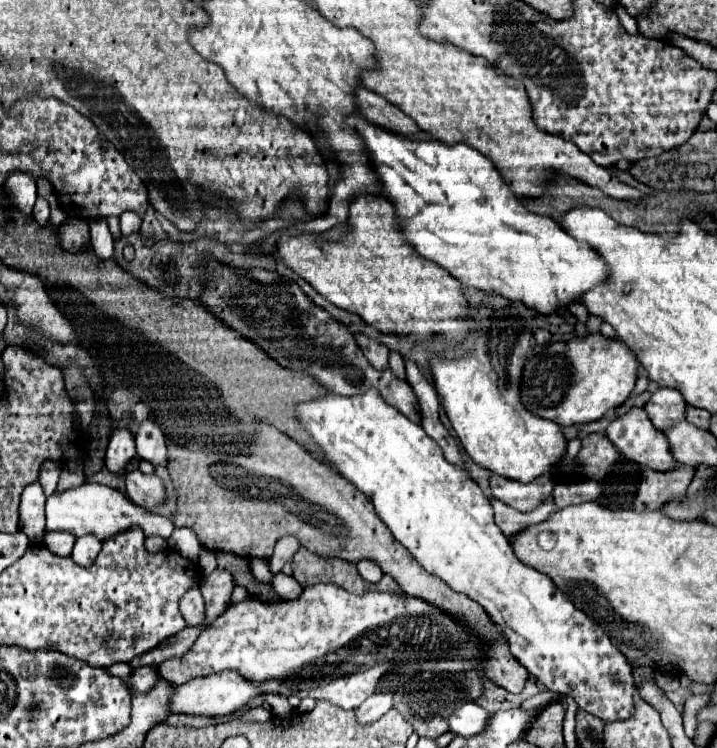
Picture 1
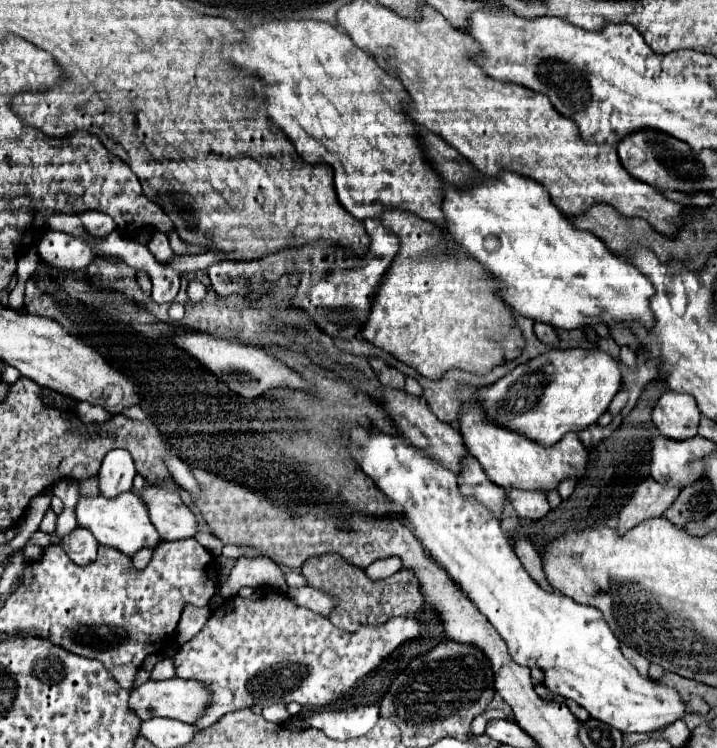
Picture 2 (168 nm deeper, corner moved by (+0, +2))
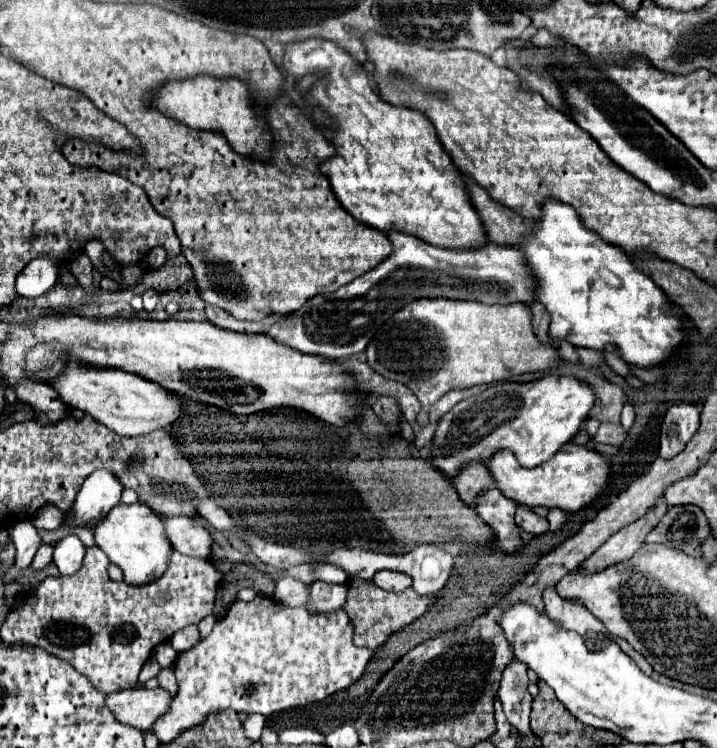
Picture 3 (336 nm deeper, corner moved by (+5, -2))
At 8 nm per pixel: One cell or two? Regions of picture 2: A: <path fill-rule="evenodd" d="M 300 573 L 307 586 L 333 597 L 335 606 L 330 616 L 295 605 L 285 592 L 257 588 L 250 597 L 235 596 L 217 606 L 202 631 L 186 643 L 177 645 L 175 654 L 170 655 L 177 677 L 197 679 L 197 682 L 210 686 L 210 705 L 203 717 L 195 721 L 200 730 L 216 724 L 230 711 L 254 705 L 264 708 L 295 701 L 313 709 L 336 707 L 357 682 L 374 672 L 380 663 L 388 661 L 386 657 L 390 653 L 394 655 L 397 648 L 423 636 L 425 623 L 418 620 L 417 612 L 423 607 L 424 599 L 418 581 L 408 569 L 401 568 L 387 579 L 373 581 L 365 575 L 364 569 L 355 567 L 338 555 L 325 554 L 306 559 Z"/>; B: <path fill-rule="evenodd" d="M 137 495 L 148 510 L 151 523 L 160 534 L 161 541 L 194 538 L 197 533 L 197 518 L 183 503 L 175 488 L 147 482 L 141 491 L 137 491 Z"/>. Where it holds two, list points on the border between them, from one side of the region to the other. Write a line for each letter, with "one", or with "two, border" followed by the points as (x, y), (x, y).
A: two, border (416, 614), (396, 615), (381, 623), (363, 623), (354, 631), (340, 628), (329, 616)
B: one

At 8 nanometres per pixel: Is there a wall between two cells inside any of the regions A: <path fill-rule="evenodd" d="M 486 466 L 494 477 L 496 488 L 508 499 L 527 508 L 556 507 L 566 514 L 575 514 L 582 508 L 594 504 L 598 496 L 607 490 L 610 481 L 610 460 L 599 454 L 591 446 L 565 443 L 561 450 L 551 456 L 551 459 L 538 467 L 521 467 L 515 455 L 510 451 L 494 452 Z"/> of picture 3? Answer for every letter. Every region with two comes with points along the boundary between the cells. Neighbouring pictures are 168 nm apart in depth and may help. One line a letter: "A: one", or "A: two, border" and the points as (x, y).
A: one

